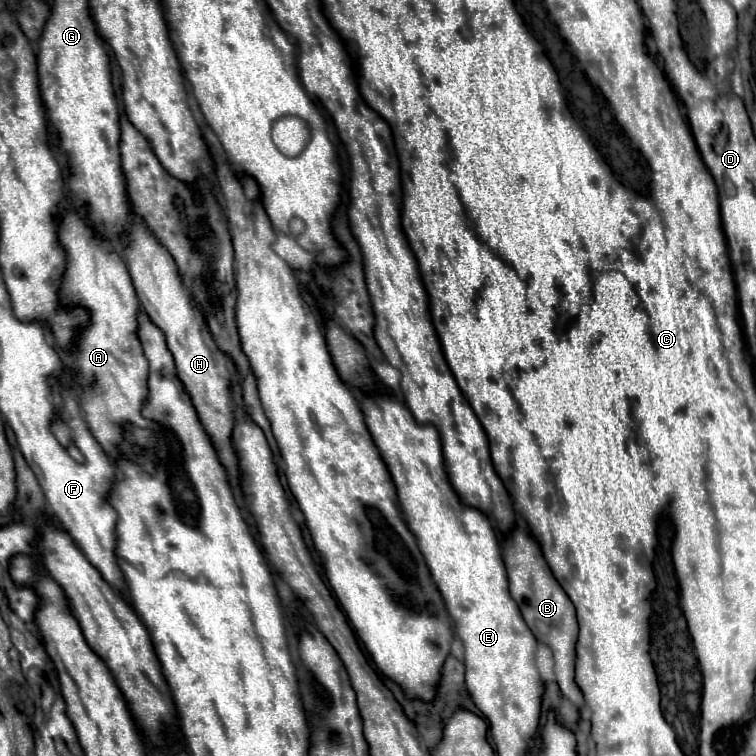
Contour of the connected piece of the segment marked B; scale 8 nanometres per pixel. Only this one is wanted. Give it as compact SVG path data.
M515 529L507 541L503 541L503 559L509 577L511 597L521 609L521 615L539 643L547 645L553 651L555 661L555 681L561 693L575 705L581 713L583 709L583 695L575 685L575 643L577 643L577 621L575 621L575 607L567 593L561 589L557 579L553 577L537 541L523 529Z

